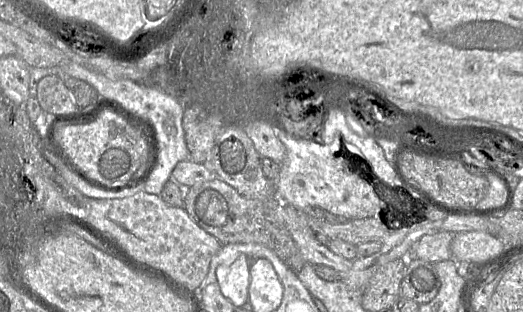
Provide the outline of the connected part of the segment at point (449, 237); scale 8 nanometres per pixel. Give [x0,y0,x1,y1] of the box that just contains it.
[408,232,457,263]

